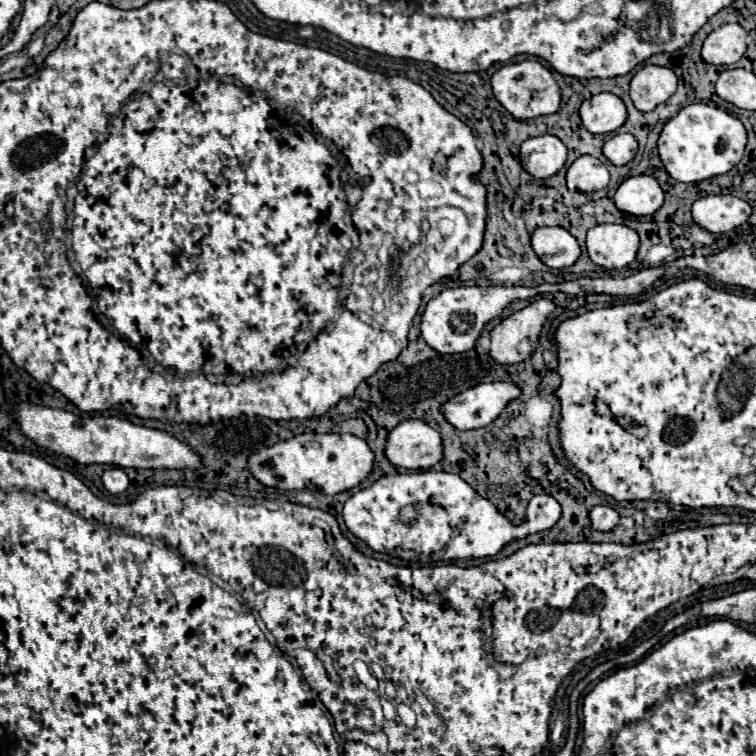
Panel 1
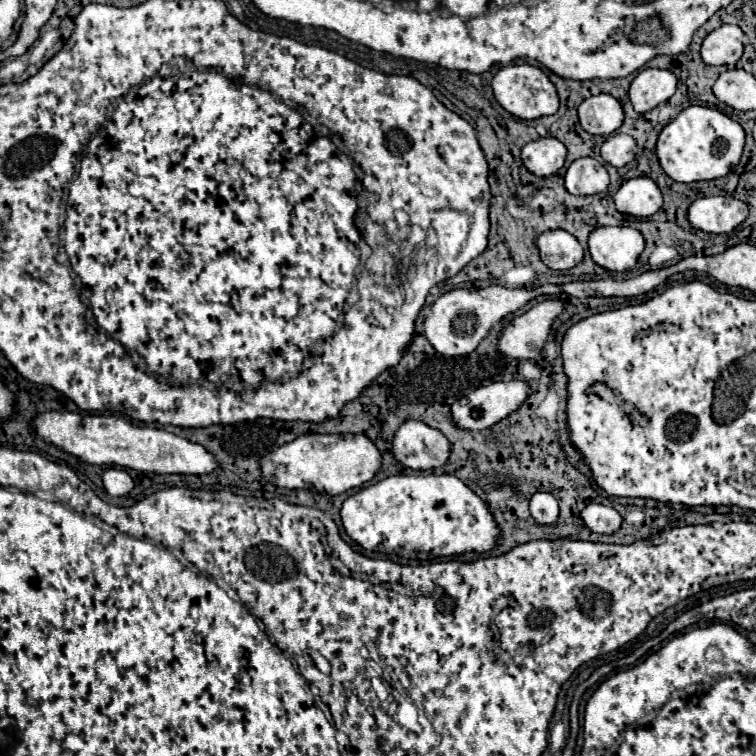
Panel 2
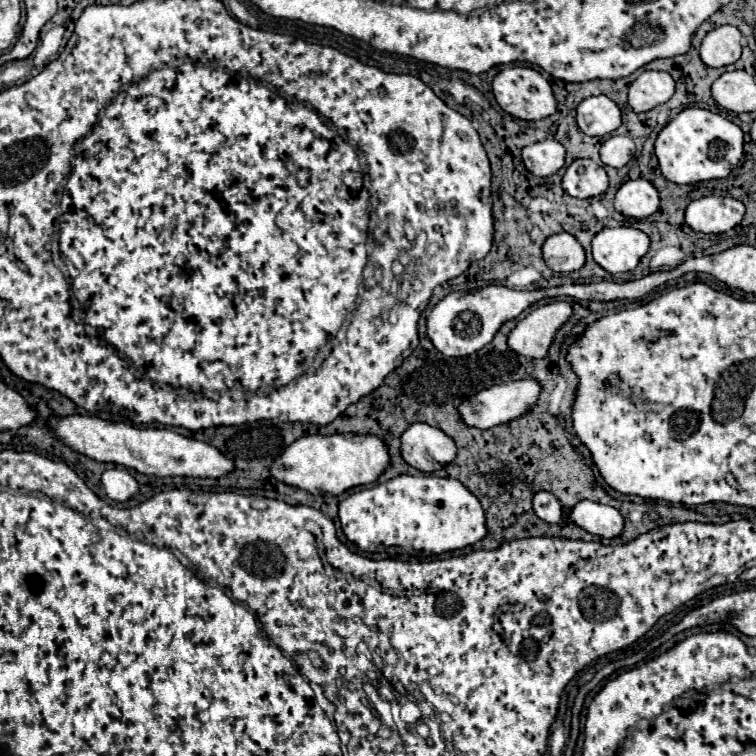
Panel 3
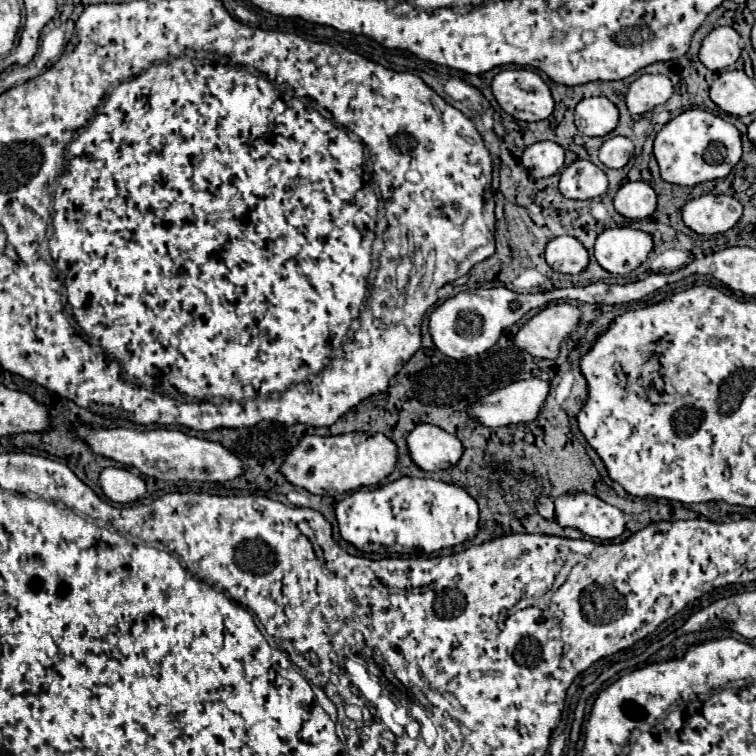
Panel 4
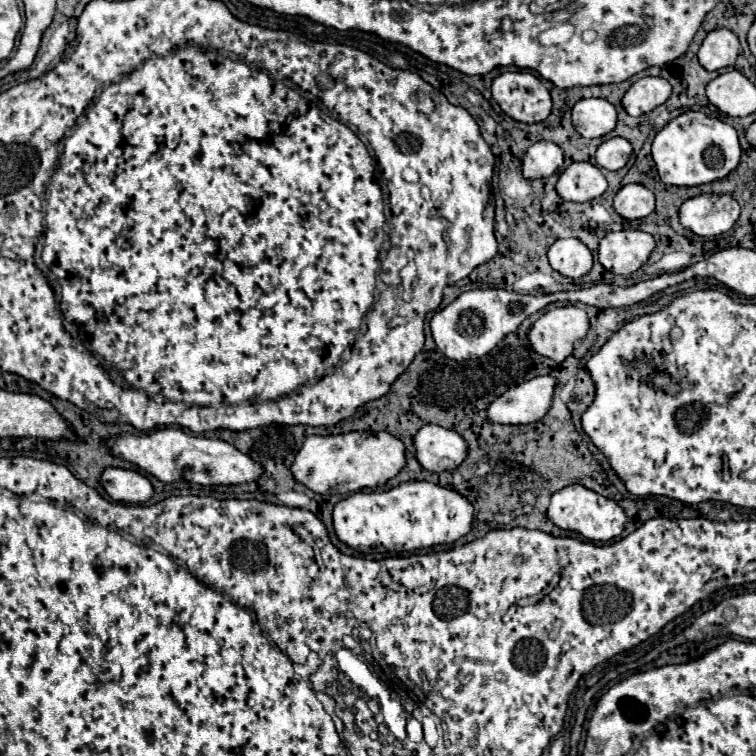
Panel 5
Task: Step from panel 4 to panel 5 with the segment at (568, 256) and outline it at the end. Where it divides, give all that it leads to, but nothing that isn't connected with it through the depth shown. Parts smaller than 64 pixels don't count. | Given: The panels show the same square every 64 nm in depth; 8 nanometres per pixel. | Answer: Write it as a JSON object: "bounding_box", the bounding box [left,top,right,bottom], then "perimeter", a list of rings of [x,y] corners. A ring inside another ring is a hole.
{"bounding_box":[548,238,592,278],"perimeter":[[[560,238],[548,248],[548,260],[554,270],[568,278],[580,278],[592,268],[592,254],[578,238]]]}

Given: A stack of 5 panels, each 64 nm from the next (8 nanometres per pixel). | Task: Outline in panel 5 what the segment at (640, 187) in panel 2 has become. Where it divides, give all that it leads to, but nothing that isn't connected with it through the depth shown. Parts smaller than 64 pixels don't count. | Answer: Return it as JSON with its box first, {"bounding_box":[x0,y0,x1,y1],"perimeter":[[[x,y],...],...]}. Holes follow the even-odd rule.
{"bounding_box":[614,184,654,220],"perimeter":[[[626,184],[614,196],[614,210],[626,220],[640,220],[654,212],[654,194],[642,184]]]}

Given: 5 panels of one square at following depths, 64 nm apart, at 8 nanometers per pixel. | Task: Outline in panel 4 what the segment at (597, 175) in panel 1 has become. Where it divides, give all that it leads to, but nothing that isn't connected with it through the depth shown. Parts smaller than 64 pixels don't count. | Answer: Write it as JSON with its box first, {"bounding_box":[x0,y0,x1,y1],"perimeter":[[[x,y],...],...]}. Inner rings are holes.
{"bounding_box":[560,160,608,200],"perimeter":[[[590,160],[572,162],[560,176],[560,192],[566,198],[588,200],[602,196],[608,188],[608,178],[602,168]]]}

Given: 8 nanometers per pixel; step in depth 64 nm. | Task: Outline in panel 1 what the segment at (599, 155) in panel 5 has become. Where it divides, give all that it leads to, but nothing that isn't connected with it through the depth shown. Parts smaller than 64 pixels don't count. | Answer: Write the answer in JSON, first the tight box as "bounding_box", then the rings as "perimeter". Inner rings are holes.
{"bounding_box":[604,134,638,166],"perimeter":[[[616,134],[604,144],[604,156],[614,164],[614,166],[624,166],[634,160],[638,152],[638,142],[632,134]]]}

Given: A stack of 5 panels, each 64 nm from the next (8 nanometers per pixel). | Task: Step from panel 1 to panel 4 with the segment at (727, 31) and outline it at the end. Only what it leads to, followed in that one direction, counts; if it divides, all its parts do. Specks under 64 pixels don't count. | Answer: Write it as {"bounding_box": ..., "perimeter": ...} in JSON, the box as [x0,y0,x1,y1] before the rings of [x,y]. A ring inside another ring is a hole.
{"bounding_box":[700,26,740,70],"perimeter":[[[732,26],[714,28],[700,46],[700,62],[710,70],[724,70],[740,58],[740,34]]]}

